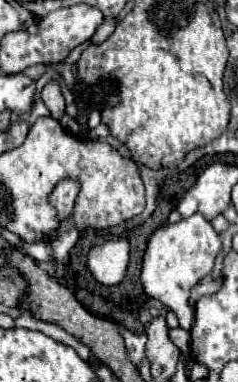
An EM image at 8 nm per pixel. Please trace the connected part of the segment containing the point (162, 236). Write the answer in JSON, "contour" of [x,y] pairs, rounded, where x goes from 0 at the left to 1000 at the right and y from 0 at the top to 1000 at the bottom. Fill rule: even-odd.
{"contour":[[[811,560],[744,586],[693,586],[660,597],[618,634],[592,707],[601,754],[618,775],[685,791],[744,822],[752,853],[769,864],[794,864],[819,838],[811,801],[794,796],[794,764],[836,733],[887,717],[920,660],[929,660],[929,623],[845,560]]]}

